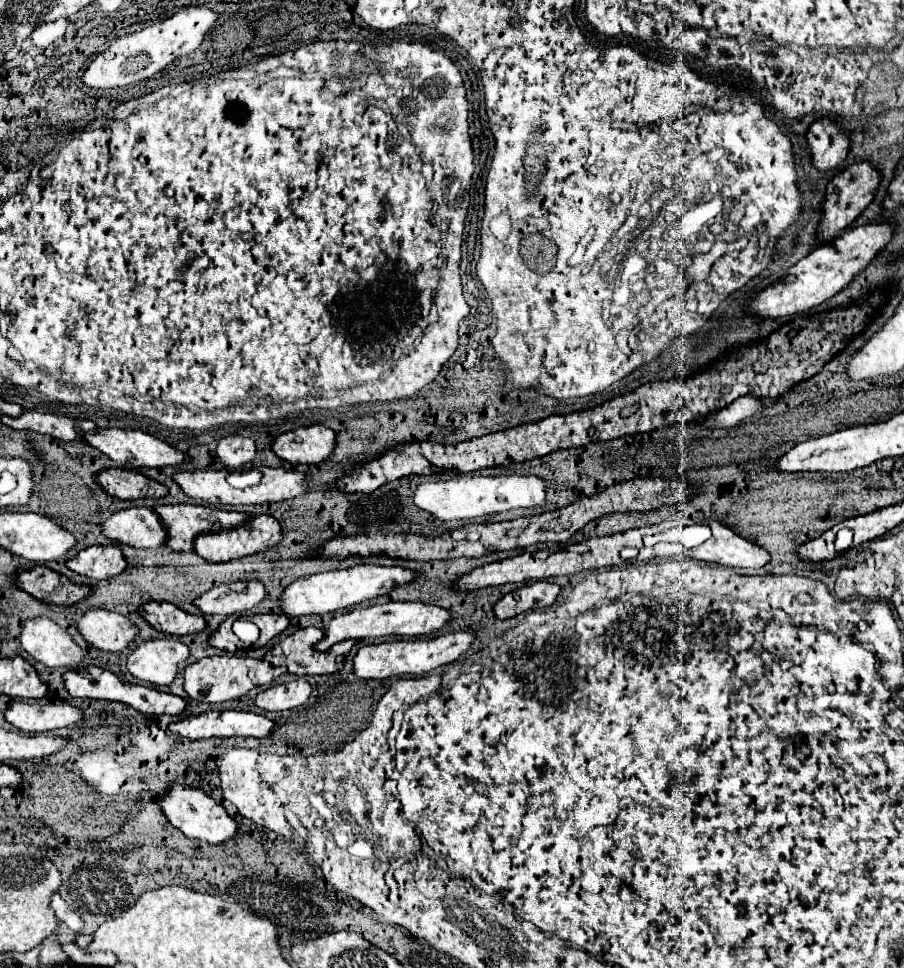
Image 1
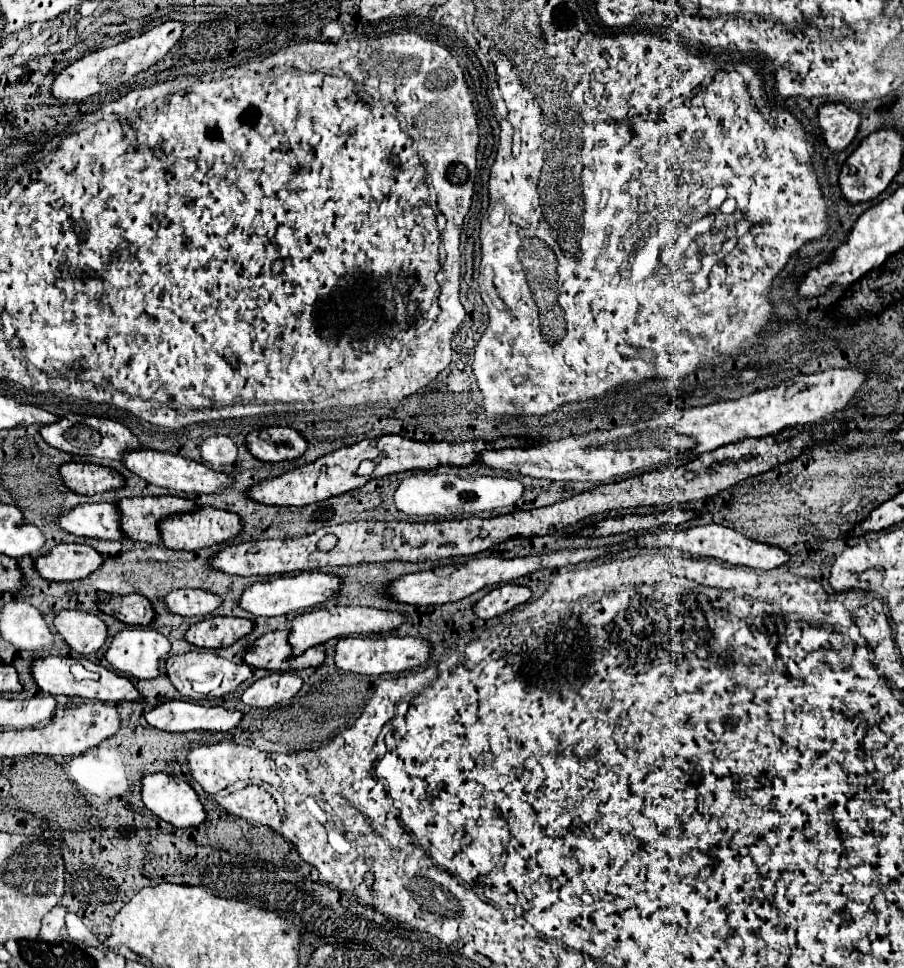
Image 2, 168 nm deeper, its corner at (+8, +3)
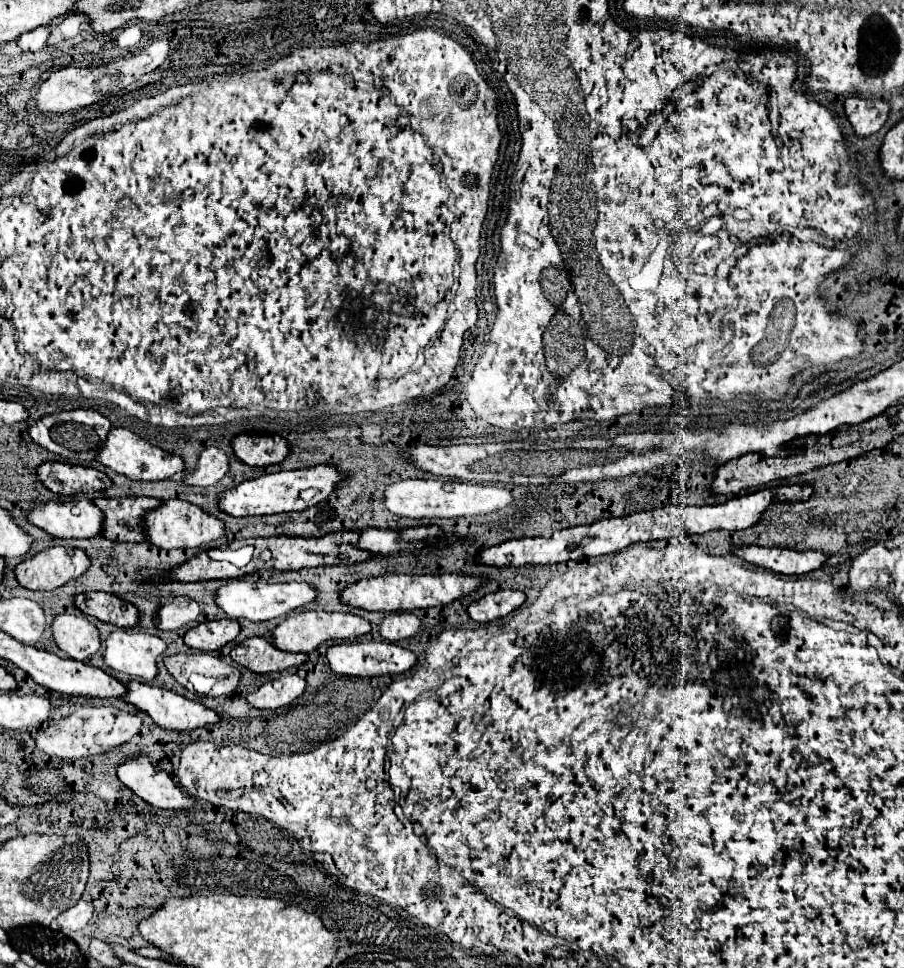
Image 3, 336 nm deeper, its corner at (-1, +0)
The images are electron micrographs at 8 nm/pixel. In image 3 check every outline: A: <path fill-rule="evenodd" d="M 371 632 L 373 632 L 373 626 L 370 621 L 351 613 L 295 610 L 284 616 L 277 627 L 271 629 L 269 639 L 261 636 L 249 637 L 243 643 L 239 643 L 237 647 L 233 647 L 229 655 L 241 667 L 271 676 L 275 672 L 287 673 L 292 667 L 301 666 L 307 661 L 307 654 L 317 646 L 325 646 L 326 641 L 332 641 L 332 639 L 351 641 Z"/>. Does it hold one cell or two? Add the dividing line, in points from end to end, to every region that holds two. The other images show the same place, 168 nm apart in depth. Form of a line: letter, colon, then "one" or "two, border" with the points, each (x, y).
A: two, border (270, 639), (273, 647), (306, 654)

